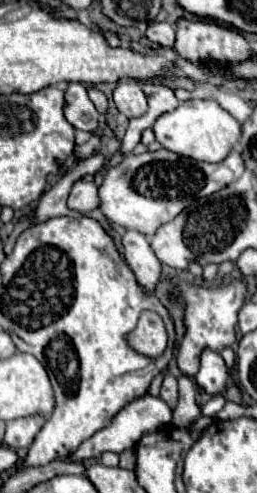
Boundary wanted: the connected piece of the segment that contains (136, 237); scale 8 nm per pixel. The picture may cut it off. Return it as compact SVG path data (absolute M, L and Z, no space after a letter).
M128 229L122 235L122 255L134 271L140 287L152 293L154 285L160 279L160 261L148 243L148 237L134 229Z

